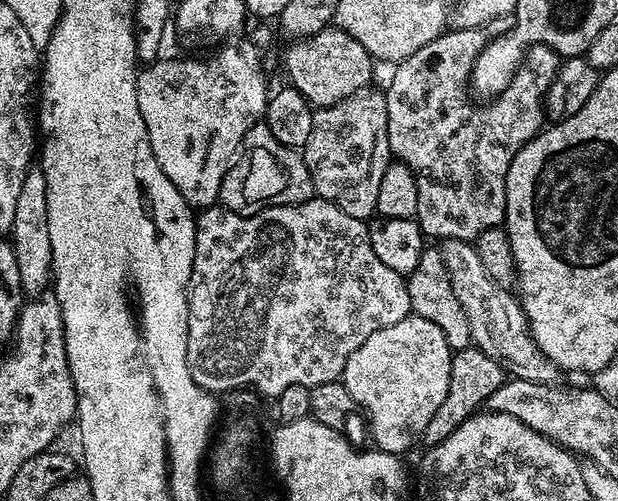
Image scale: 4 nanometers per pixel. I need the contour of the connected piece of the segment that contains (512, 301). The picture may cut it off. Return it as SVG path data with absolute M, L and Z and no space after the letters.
M445 240L442 241L439 253L441 258L445 258L445 270L449 270L453 294L457 294L457 302L461 302L465 318L469 318L472 345L493 358L493 362L502 366L504 373L510 374L516 380L555 384L558 376L561 376L561 370L539 349L531 336L516 293L510 287L489 278L489 270L485 270L481 258L477 258L474 243L466 240Z

